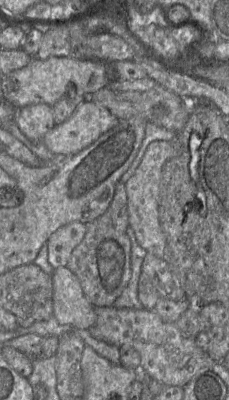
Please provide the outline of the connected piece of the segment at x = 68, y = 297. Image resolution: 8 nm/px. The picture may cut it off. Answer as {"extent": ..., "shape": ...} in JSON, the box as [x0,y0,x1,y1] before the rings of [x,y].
{"extent":[53,267,96,330],"shape":[[[67,267],[54,270],[53,316],[61,325],[89,330],[96,322],[95,307],[85,297],[76,275]]]}

